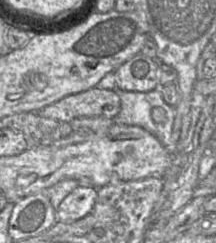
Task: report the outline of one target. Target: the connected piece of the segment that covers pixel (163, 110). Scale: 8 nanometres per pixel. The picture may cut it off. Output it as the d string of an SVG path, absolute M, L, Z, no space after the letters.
M160 88L149 92L117 91L121 108L114 119L115 122L143 128L156 137L171 153L175 108L163 100Z

